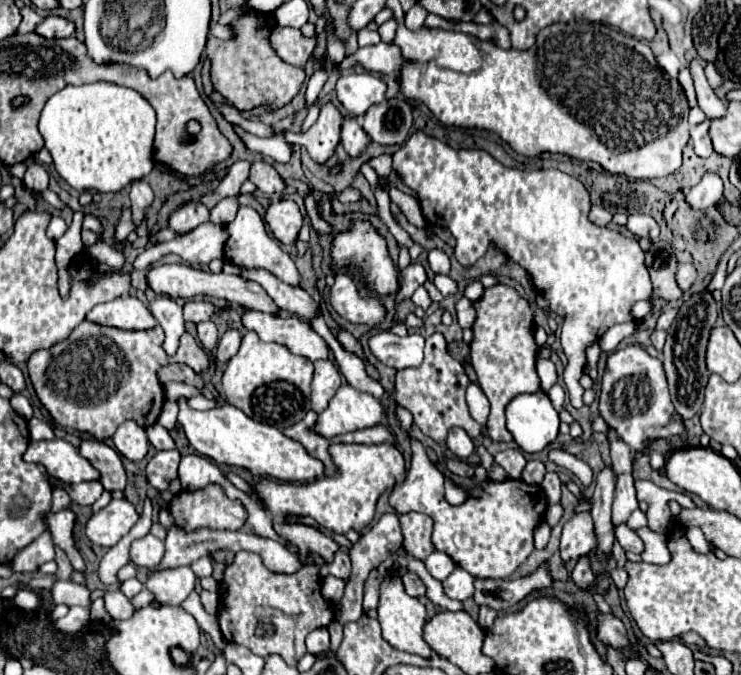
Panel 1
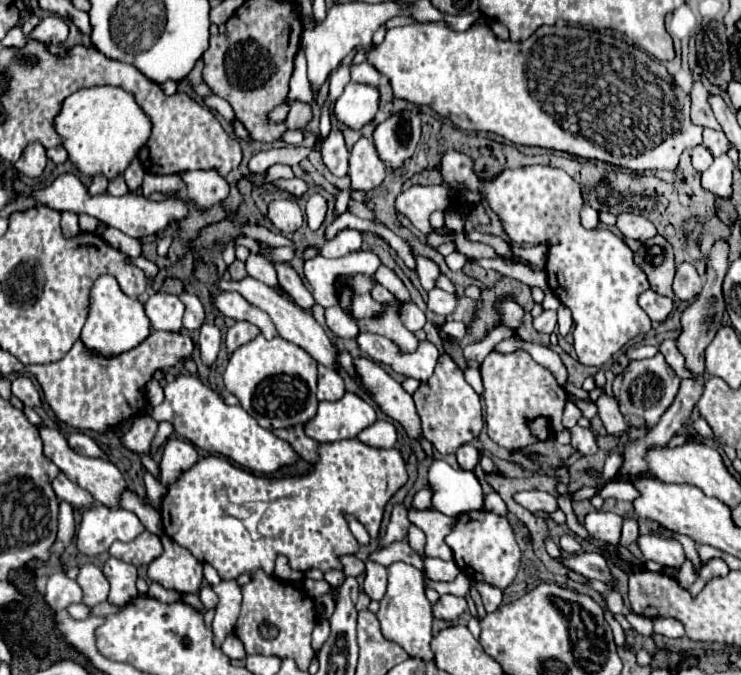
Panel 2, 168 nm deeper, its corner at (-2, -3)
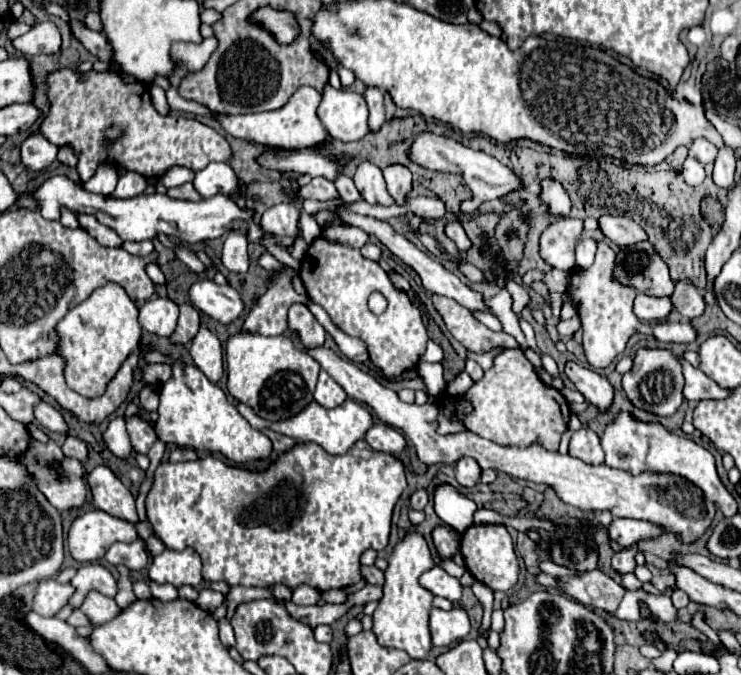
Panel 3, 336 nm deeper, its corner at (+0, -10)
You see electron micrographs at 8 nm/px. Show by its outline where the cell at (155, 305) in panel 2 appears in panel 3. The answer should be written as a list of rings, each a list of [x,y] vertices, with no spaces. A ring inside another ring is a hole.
[[[169,298],[147,300],[139,310],[139,324],[157,336],[171,336],[179,318],[179,306]]]

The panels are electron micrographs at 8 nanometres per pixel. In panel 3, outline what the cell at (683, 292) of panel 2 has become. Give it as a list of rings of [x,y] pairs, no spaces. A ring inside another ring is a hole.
[[[679,280],[675,284],[675,290],[671,294],[673,306],[681,312],[683,318],[695,318],[701,316],[705,310],[703,294],[699,288],[695,288],[689,280]]]

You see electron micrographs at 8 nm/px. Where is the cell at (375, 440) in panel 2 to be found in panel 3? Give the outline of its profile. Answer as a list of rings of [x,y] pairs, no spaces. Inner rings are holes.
[[[375,424],[373,428],[369,428],[365,442],[379,452],[387,452],[387,454],[399,454],[405,448],[405,438],[399,430],[395,430],[393,426],[387,424]]]

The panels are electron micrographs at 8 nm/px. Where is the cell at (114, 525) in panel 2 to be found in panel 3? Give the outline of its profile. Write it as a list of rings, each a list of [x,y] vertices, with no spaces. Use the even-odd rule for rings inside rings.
[[[91,510],[75,518],[69,530],[69,552],[77,562],[97,562],[115,542],[135,542],[137,530],[131,522],[101,510]]]

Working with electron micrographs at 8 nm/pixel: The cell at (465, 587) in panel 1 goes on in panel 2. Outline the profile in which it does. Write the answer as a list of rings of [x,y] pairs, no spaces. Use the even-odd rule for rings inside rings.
[[[441,595],[433,607],[433,615],[443,621],[457,621],[467,611],[467,601],[455,595]]]

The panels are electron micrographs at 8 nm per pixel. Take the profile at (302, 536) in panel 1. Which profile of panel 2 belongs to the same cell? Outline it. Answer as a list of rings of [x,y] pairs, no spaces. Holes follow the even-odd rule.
[[[343,555],[341,563],[345,567],[343,571],[345,571],[347,577],[359,577],[359,575],[365,573],[365,563],[361,559],[357,559],[355,555]]]

